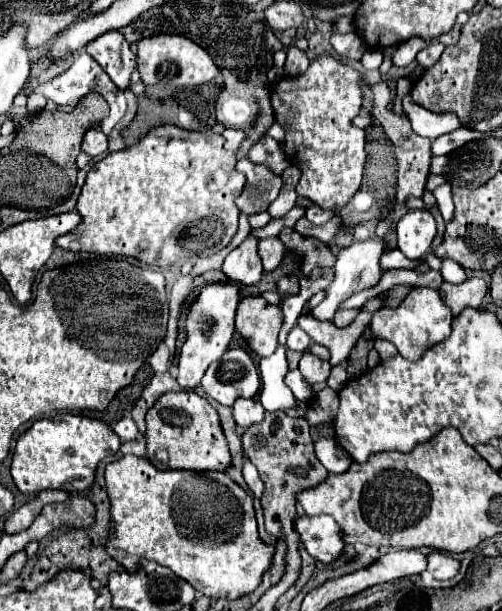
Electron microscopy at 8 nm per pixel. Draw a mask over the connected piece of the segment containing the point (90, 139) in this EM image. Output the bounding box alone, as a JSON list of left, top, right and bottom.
[81,128,107,158]

